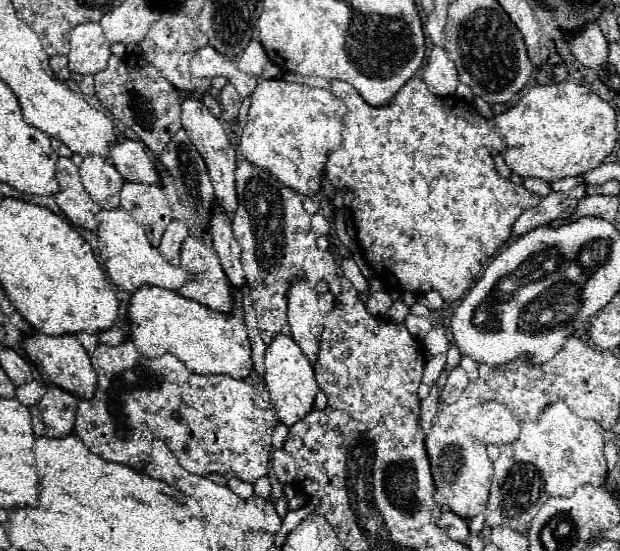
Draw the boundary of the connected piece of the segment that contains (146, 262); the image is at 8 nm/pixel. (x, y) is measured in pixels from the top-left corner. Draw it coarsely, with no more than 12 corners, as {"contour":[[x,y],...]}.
{"contour":[[123,207],[101,209],[99,253],[117,289],[179,291],[191,277]]}

